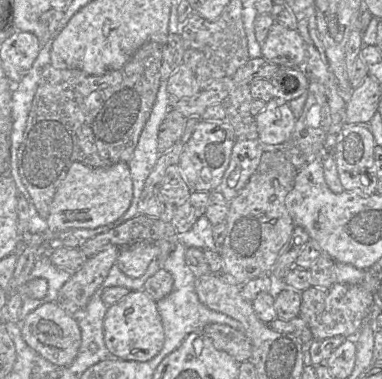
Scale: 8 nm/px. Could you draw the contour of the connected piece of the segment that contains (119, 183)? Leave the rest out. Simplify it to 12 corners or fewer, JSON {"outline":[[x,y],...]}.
{"outline":[[74,162],[55,193],[51,232],[94,229],[129,209],[128,163]]}

